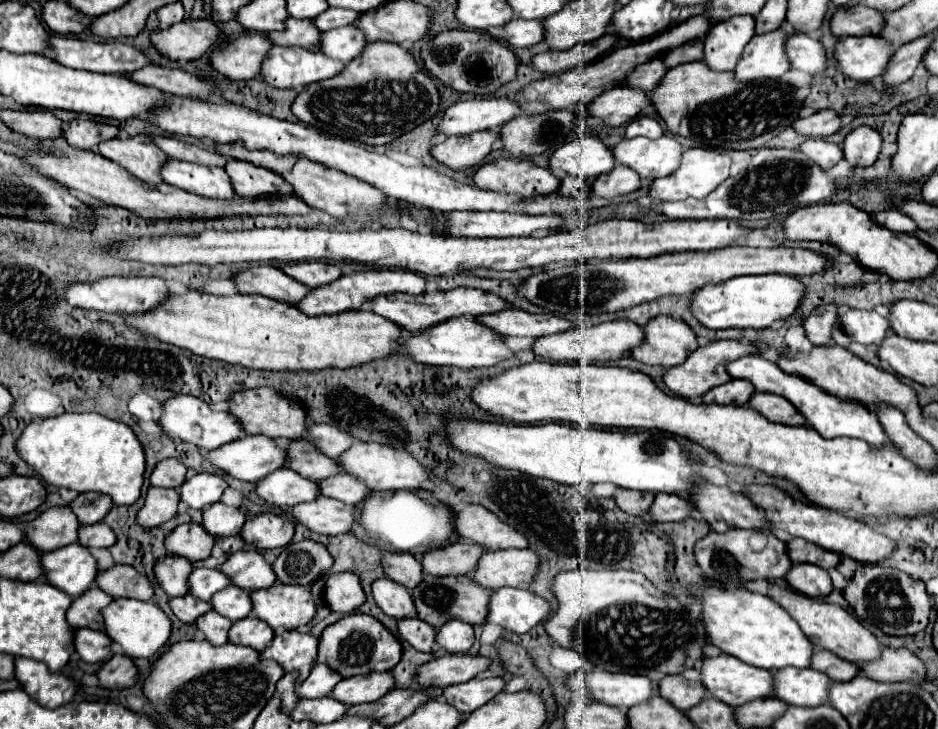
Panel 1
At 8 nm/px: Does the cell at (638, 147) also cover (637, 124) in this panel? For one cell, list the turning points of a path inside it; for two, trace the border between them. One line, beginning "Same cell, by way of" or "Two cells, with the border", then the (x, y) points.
Two cells, with the border (624, 136), (629, 139), (637, 137), (656, 139), (660, 138), (660, 136), (663, 136), (663, 133), (665, 131)

